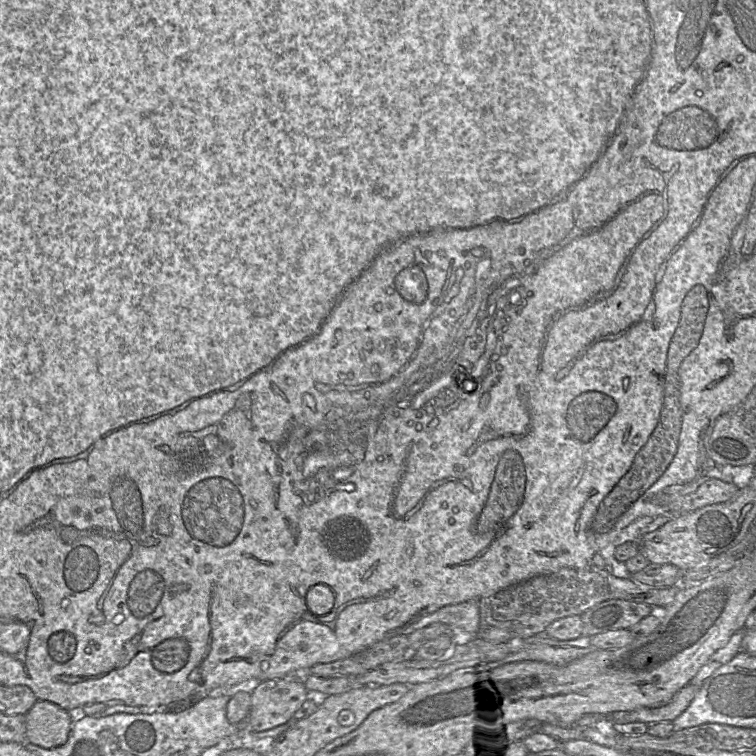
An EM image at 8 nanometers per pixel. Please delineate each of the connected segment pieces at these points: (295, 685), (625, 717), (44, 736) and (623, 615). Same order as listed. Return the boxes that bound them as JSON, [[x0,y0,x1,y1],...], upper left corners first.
[[248,678,308,732],[600,683,699,723],[25,700,74,749],[580,599,651,638]]

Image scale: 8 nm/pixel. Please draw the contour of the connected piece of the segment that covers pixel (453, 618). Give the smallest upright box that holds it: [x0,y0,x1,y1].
[410,600,480,637]

